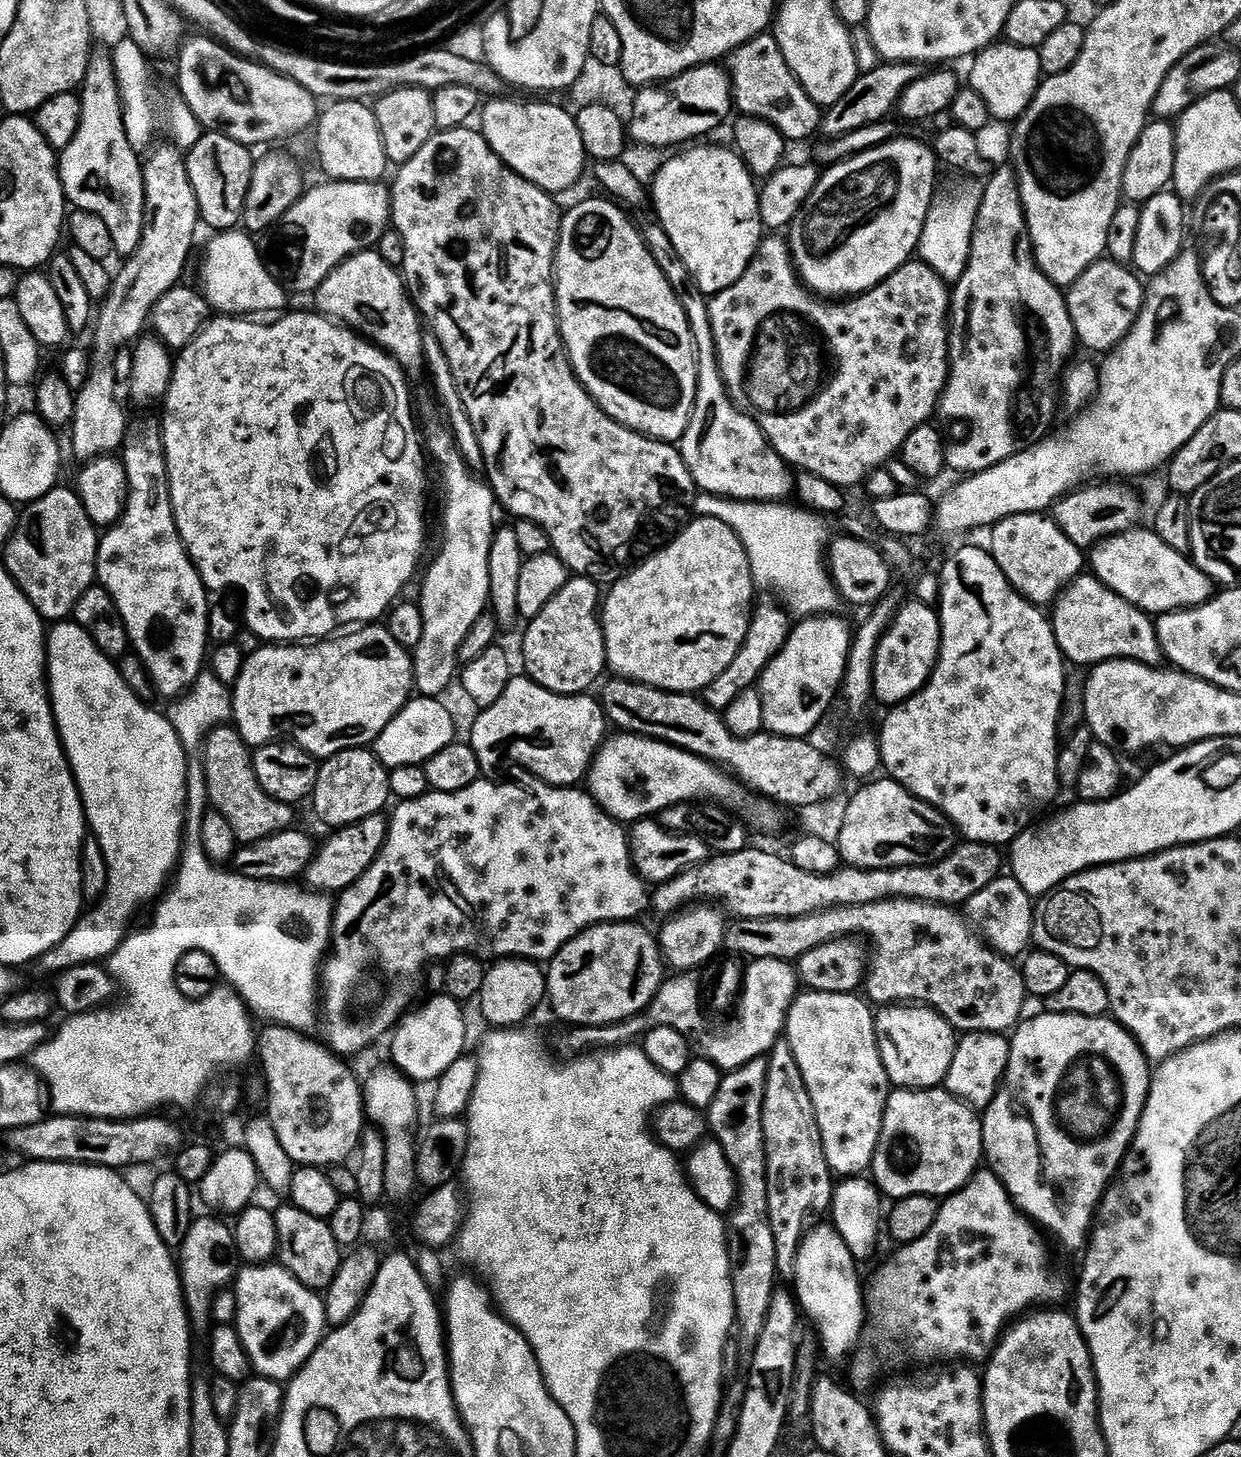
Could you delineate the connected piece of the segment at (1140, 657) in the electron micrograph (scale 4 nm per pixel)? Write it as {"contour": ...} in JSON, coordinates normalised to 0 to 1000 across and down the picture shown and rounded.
{"contour":[[[879,394],[868,395],[857,404],[847,418],[846,428],[858,454],[865,453],[867,457],[889,456],[890,453],[915,453],[932,457],[939,452],[929,423],[898,408]]]}

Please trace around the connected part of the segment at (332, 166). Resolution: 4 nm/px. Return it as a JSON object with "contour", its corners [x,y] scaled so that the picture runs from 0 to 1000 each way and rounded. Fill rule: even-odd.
{"contour":[[[293,68],[272,69],[259,76],[254,86],[255,104],[261,115],[262,121],[268,124],[292,126],[293,124],[309,124],[309,117],[314,115],[311,100],[308,97],[308,89],[305,89],[302,76]]]}

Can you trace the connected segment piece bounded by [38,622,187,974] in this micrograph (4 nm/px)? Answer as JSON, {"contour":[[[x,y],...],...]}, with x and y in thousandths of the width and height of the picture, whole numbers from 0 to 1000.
{"contour":[[[45,427],[41,429],[38,434],[39,440],[39,477],[42,479],[42,489],[45,491],[45,500],[48,502],[48,508],[52,510],[52,517],[55,519],[55,524],[58,527],[58,531],[61,533],[61,539],[64,543],[64,549],[68,551],[68,562],[73,573],[81,579],[82,586],[85,589],[87,595],[87,609],[84,612],[79,622],[74,627],[65,628],[64,631],[53,641],[47,649],[44,649],[37,655],[34,655],[31,660],[31,664],[39,668],[48,668],[52,667],[54,664],[63,664],[72,660],[84,660],[88,656],[95,652],[95,649],[99,648],[104,642],[105,636],[103,633],[106,631],[110,623],[115,620],[128,618],[132,615],[140,599],[143,598],[143,594],[145,592],[145,582],[147,581],[148,570],[148,557],[151,553],[151,518],[148,514],[148,510],[144,508],[144,504],[142,503],[141,498],[139,498],[138,493],[129,489],[125,489],[122,486],[118,486],[111,478],[106,476],[105,470],[100,467],[100,464],[93,458],[91,451],[85,449],[76,441],[76,438],[68,432],[66,429],[60,427]]]}

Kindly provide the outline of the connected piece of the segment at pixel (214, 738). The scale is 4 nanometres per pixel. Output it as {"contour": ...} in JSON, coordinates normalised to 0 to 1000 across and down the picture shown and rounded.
{"contour":[[[187,498],[173,500],[164,509],[166,537],[168,539],[170,554],[185,564],[189,575],[194,580],[207,579],[236,568],[239,555],[226,549],[222,549],[208,537],[203,527],[204,514],[197,511]]]}

